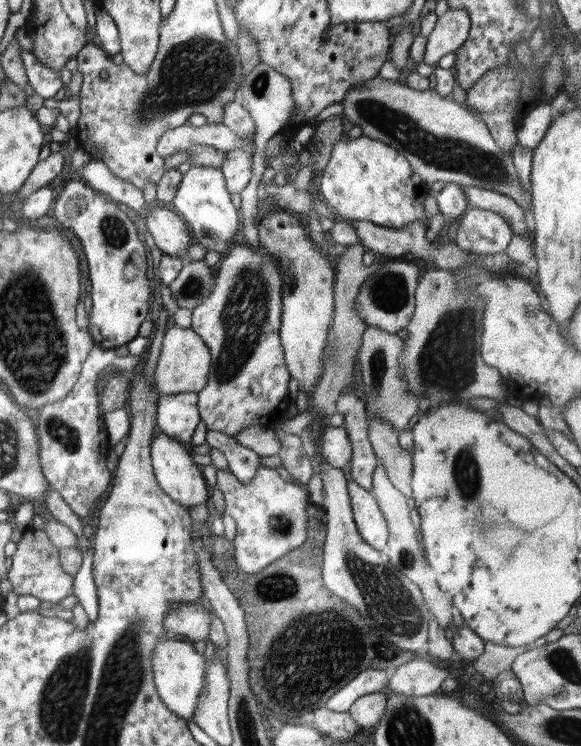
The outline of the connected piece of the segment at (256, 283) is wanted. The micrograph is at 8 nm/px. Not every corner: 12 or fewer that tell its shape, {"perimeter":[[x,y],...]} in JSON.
{"perimeter":[[236,244],[189,327],[209,349],[207,430],[287,416],[283,277]]}

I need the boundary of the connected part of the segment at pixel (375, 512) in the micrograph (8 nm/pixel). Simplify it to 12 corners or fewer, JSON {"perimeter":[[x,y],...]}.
{"perimeter":[[347,482],[360,536],[383,549],[388,523],[374,495]]}

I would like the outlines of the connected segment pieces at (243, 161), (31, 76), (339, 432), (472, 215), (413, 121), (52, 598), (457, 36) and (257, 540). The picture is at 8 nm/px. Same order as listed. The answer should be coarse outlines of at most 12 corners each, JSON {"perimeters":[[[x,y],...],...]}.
{"perimeters":[[[228,150],[221,171],[230,194],[241,194],[253,175],[248,152]],[[22,50],[27,82],[44,100],[63,87],[65,75]],[[326,426],[320,453],[341,469],[352,458],[344,426]],[[468,207],[451,242],[480,256],[506,252],[514,234],[495,212]],[[380,75],[348,89],[348,126],[424,183],[484,187],[522,209],[510,152],[435,89]],[[31,525],[11,556],[18,596],[58,606],[74,577],[59,548]],[[449,8],[427,36],[424,64],[437,66],[470,34],[464,8]],[[218,469],[233,562],[259,573],[307,541],[308,493]]]}

